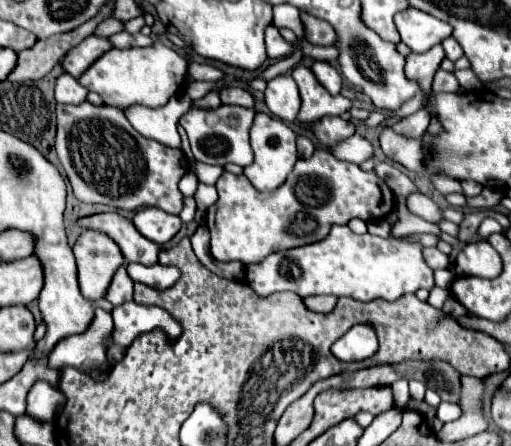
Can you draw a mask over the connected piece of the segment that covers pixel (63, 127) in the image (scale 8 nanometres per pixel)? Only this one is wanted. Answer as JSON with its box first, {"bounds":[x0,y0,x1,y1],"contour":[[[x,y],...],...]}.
{"bounds":[56,101,188,215],"contour":[[[88,101],[80,105],[56,105],[56,153],[70,179],[74,195],[84,203],[100,203],[116,209],[138,211],[142,207],[158,207],[172,215],[182,209],[182,193],[178,189],[180,179],[188,173],[188,159],[180,149],[172,149],[154,139],[140,135],[126,119],[122,109],[108,105],[92,105]]]}

